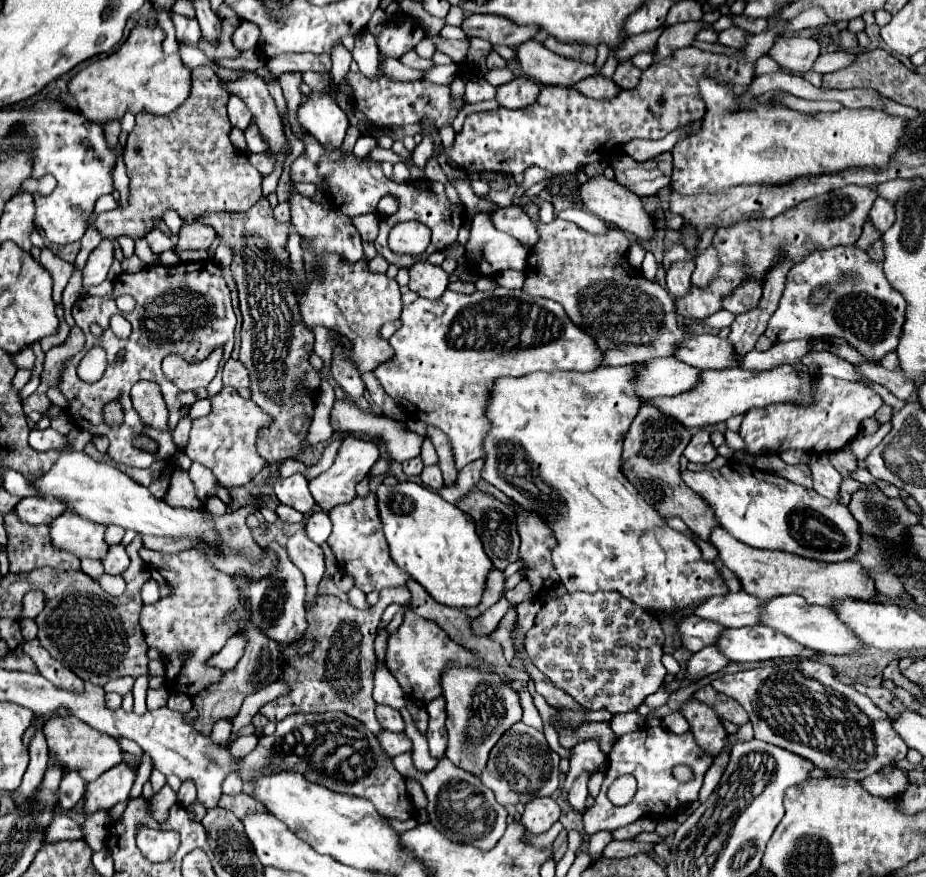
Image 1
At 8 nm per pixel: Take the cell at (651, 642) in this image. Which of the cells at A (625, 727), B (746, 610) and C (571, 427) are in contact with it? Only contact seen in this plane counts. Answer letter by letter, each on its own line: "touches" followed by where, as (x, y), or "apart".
A: touches (624, 712)
B: apart
C: touches (613, 591)

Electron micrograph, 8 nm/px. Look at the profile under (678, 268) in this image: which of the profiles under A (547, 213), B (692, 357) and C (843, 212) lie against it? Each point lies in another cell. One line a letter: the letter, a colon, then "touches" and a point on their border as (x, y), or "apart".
A: apart
B: apart
C: touches (684, 295)

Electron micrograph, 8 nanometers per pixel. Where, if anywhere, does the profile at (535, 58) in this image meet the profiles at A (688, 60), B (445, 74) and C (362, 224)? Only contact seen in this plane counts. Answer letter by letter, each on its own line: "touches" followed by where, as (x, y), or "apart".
A: touches (558, 84)
B: apart
C: apart

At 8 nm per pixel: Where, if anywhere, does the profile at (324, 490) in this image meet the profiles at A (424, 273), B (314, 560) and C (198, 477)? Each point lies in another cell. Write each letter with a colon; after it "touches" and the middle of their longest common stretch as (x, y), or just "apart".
A: apart
B: apart
C: apart

